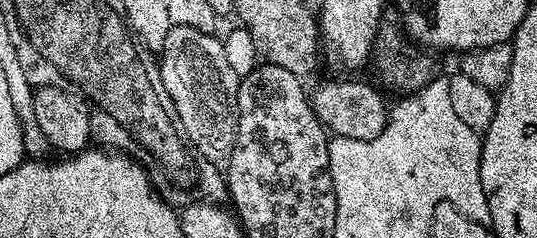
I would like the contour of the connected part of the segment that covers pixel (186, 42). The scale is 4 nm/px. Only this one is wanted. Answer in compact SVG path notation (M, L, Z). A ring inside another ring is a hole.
M177 26L162 46L162 56L158 61L161 82L165 82L165 90L169 90L169 98L173 98L173 106L177 110L178 125L186 143L202 159L212 162L226 161L237 142L239 129L239 111L237 110L237 94L239 93L240 76L229 67L225 59L223 41L218 35L202 32L189 26Z

